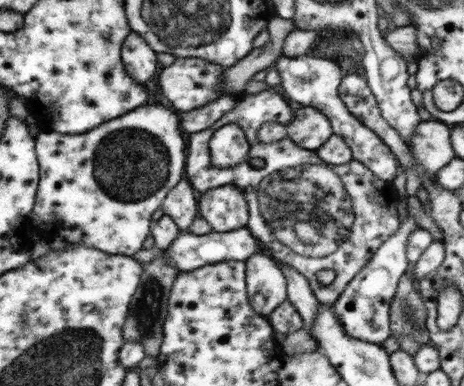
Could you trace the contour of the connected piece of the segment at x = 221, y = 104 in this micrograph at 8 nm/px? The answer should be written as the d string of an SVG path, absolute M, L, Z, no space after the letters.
M241 93L222 96L213 103L206 105L206 107L196 108L188 113L180 113L181 128L185 130L187 135L210 128L221 117L228 115L228 112L232 111L232 108L238 103L236 96L240 95Z

